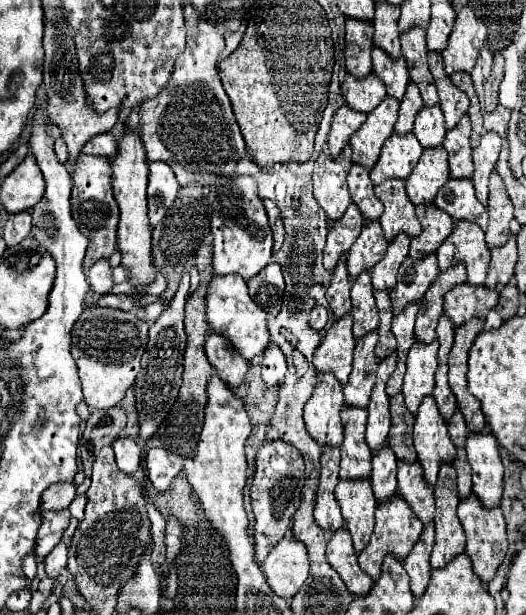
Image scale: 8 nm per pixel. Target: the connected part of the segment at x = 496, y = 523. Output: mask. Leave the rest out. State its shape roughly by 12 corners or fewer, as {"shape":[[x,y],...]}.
{"shape":[[471,494],[457,516],[465,554],[481,582],[491,582],[509,542],[501,508]]}

